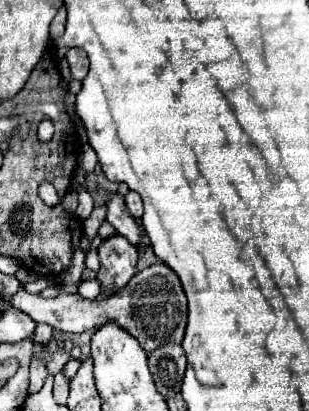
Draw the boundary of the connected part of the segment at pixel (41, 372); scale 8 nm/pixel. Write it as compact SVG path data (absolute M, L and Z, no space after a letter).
M33 360L31 362L31 382L29 382L29 394L35 394L41 390L43 382L47 378L47 368L43 362L39 360Z

